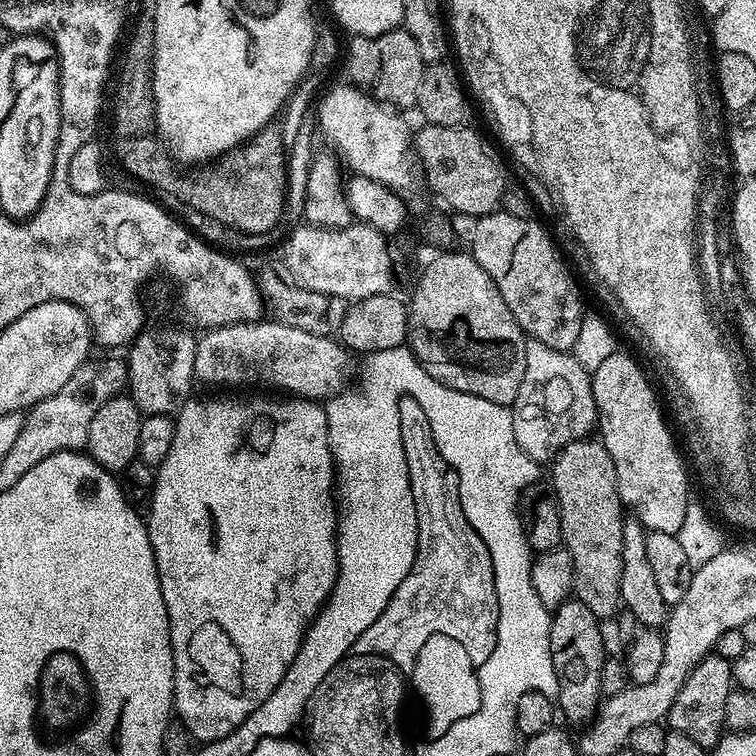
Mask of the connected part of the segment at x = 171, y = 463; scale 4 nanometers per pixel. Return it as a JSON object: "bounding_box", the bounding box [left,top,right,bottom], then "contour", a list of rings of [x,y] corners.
{"bounding_box":[146,398,340,742],"contour":[[[189,398],[175,413],[174,443],[170,446],[170,454],[166,454],[160,467],[155,469],[156,485],[146,523],[168,615],[174,658],[174,712],[188,728],[193,741],[211,742],[226,738],[238,730],[250,713],[258,710],[258,706],[262,706],[262,702],[274,694],[278,682],[282,682],[288,667],[294,662],[309,624],[328,601],[332,587],[336,585],[340,565],[336,556],[338,496],[334,491],[334,465],[328,445],[328,414],[317,401],[303,398],[256,401],[196,399]]]}

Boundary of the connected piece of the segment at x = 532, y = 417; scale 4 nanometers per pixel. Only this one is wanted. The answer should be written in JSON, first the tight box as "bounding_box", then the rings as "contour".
{"bounding_box":[512,339,598,462],"contour":[[[526,339],[526,374],[522,374],[512,421],[518,446],[537,462],[551,461],[570,442],[591,437],[598,421],[590,372],[572,354]]]}

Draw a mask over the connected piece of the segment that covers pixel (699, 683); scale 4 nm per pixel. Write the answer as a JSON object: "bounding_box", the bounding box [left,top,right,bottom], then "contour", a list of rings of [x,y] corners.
{"bounding_box":[666,654,734,749],"contour":[[[709,654],[694,666],[694,670],[682,682],[682,690],[674,698],[666,717],[666,724],[673,732],[686,734],[686,738],[694,738],[703,748],[715,749],[720,737],[725,735],[724,715],[726,714],[726,698],[734,691],[732,666],[722,657]]]}

